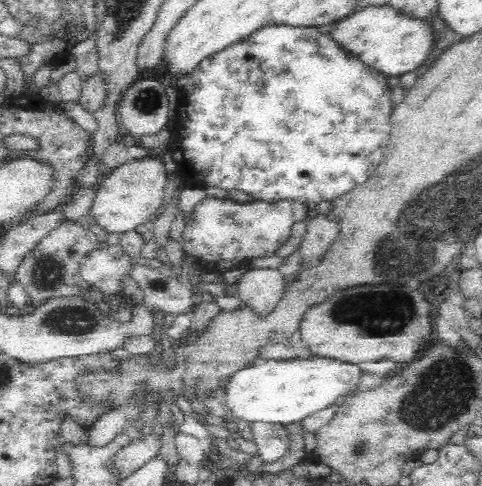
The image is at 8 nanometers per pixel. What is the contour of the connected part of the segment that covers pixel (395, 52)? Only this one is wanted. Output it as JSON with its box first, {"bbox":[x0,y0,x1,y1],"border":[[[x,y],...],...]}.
{"bbox":[323,5,433,78],"border":[[[369,5],[360,11],[354,10],[346,18],[324,27],[323,31],[328,33],[338,46],[344,48],[344,53],[356,56],[367,68],[372,68],[372,71],[387,78],[413,72],[426,61],[433,48],[432,29],[428,25],[428,20],[412,19],[388,5]]]}

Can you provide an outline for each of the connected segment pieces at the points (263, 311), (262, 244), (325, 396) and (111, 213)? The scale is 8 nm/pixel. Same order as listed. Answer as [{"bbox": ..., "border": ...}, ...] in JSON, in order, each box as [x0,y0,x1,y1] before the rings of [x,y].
[{"bbox":[236,268,285,317],"border":[[[249,268],[236,282],[237,296],[242,304],[259,317],[268,316],[284,294],[285,279],[278,269]]]},{"bbox":[181,196,308,274],"border":[[[207,196],[185,216],[181,247],[188,256],[201,258],[202,268],[220,274],[226,270],[248,266],[250,258],[272,256],[291,234],[292,225],[308,216],[304,203],[285,199],[280,201],[254,201],[239,204],[230,198]]]},{"bbox":[222,357,362,425],"border":[[[322,357],[257,361],[248,368],[242,368],[229,376],[222,392],[224,392],[226,404],[232,410],[234,418],[240,418],[248,424],[262,421],[263,423],[287,425],[301,422],[312,412],[334,404],[340,396],[345,396],[358,386],[361,375],[362,372],[358,365]]]},{"bbox":[90,153,167,233],"border":[[[148,153],[143,159],[132,159],[124,162],[109,172],[102,172],[95,189],[96,195],[90,212],[100,228],[107,233],[127,233],[134,230],[139,224],[150,220],[150,216],[159,213],[163,208],[167,173],[163,162]]]}]

